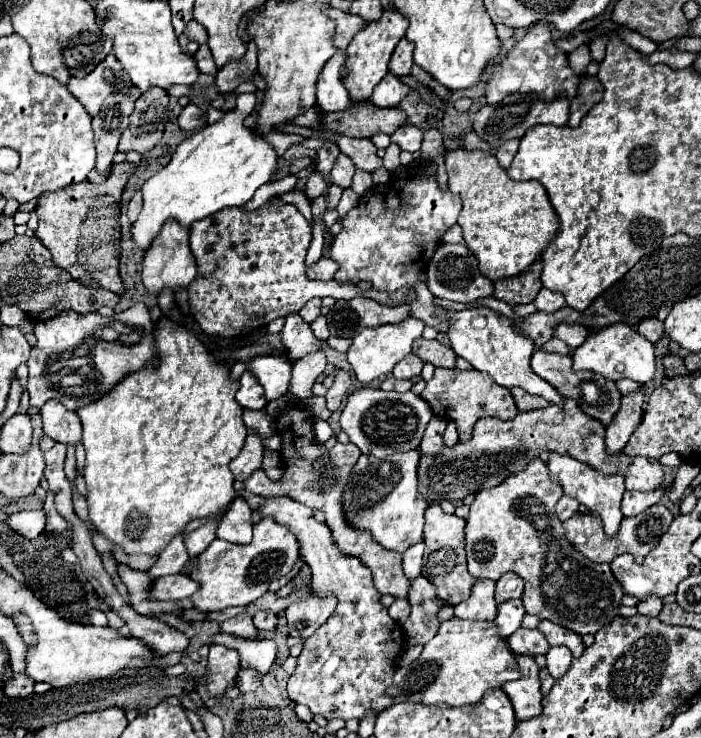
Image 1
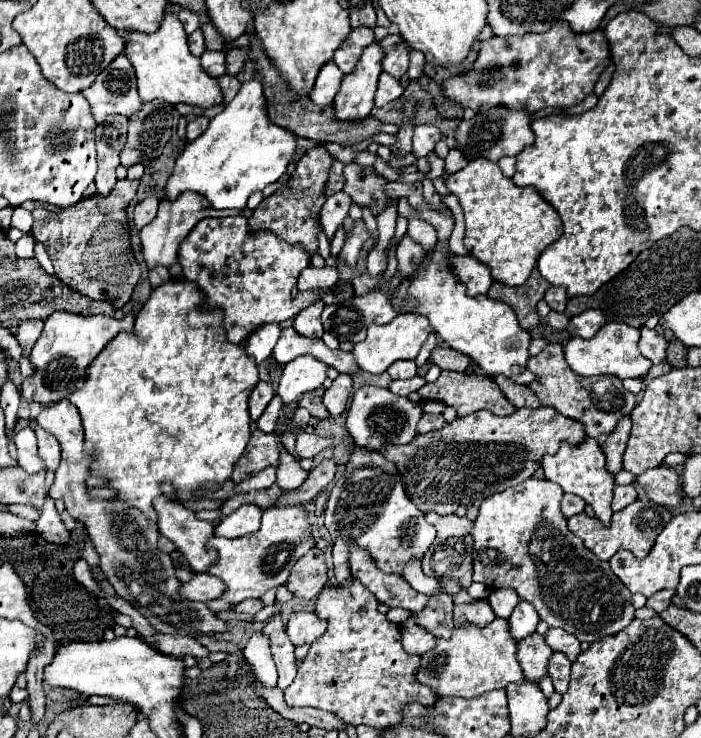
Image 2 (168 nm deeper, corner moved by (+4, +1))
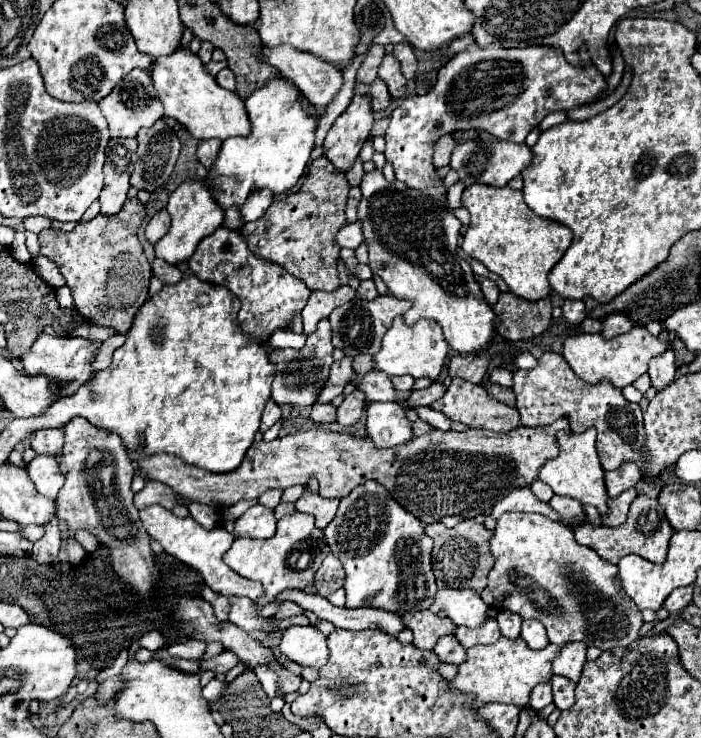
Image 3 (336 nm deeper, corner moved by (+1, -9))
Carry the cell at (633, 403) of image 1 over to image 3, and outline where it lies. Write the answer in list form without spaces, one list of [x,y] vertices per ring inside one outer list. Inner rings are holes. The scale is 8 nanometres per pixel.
[[[623,462],[623,466],[619,470],[605,472],[605,484],[607,484],[607,492],[611,498],[615,498],[623,490],[635,486],[639,480],[641,480],[641,470],[637,468],[635,462]]]

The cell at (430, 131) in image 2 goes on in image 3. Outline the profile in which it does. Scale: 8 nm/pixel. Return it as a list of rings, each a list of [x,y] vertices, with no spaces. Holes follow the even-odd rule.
[[[449,134],[443,136],[443,138],[439,138],[439,142],[435,142],[435,150],[433,150],[433,166],[435,168],[447,166],[453,148],[455,148],[455,140]]]

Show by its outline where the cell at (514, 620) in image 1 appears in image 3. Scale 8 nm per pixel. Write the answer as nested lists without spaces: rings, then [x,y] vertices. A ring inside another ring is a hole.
[[[523,620],[521,638],[527,642],[527,646],[531,650],[541,650],[549,644],[547,634],[545,634],[545,626],[539,620]]]

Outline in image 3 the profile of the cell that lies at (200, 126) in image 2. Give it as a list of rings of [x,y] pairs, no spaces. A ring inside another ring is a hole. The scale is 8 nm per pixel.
[[[217,138],[201,140],[201,142],[199,142],[199,148],[197,148],[197,158],[199,158],[199,162],[201,162],[205,168],[209,168],[209,166],[213,164],[219,148],[221,148],[221,140],[217,140]]]

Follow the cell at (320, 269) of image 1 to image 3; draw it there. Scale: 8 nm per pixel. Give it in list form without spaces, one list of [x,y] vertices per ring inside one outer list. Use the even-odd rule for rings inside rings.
[[[341,286],[339,290],[333,292],[323,292],[323,290],[313,290],[307,306],[303,308],[303,330],[305,334],[311,334],[321,318],[327,318],[331,310],[341,306],[343,302],[349,302],[355,298],[355,290],[351,286]]]

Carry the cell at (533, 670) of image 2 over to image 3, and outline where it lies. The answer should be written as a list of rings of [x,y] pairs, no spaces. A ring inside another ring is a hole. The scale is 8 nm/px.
[[[541,682],[539,686],[533,688],[531,692],[531,702],[529,706],[533,710],[543,710],[547,704],[553,702],[553,692],[551,692],[551,682]]]

